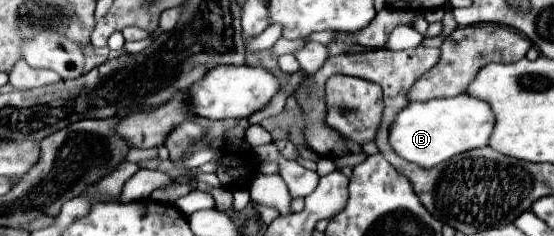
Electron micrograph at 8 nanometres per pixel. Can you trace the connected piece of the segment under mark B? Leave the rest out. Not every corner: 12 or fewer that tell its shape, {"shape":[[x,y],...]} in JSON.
{"shape":[[472,95],[412,101],[390,127],[406,161],[434,167],[486,147],[496,117]]}

